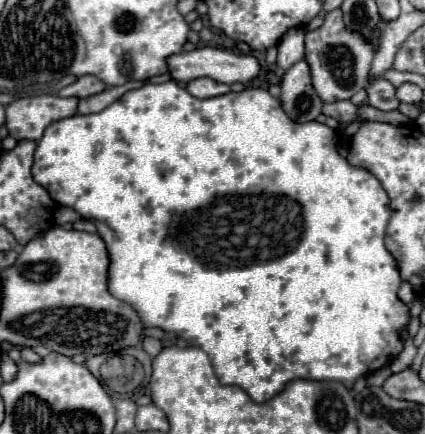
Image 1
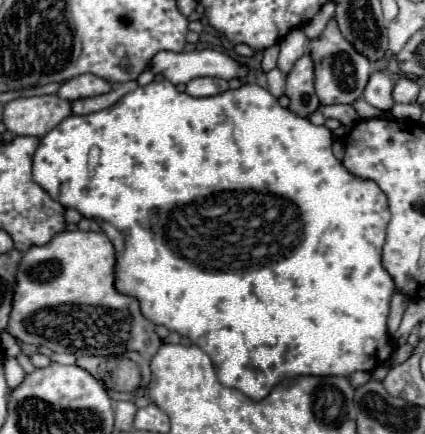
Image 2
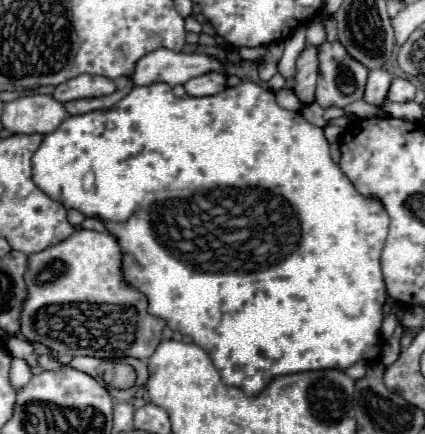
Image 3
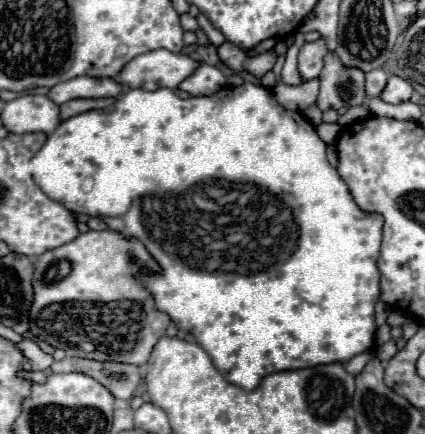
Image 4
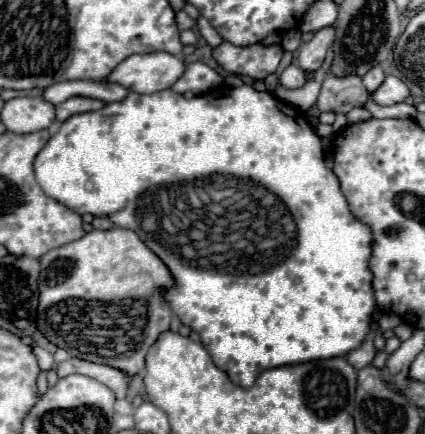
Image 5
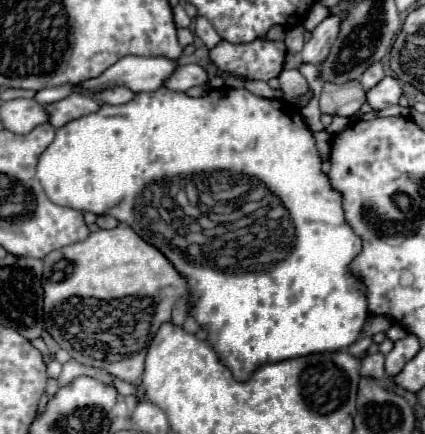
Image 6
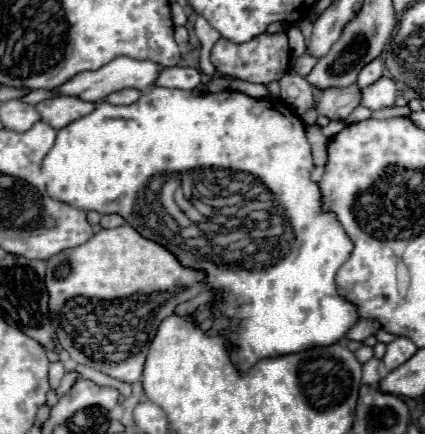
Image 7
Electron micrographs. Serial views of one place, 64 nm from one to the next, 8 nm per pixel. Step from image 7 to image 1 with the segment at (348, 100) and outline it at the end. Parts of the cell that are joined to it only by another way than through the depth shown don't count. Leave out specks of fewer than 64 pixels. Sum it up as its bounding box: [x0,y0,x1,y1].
[306,8,374,102]

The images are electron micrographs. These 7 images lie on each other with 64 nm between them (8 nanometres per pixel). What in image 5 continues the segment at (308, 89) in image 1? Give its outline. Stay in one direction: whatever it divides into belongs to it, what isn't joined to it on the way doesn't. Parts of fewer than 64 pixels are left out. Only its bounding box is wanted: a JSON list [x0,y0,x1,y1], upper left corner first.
[298,28,334,72]

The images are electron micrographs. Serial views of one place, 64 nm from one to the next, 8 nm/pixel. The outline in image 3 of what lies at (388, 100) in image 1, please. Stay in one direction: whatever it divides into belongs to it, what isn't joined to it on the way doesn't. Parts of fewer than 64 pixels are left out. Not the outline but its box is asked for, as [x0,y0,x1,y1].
[364,70,392,106]

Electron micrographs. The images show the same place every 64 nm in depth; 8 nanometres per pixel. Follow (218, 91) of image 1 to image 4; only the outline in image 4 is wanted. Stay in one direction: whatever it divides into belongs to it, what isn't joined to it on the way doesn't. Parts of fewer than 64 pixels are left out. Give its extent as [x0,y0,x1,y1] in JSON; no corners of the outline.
[178,64,226,96]

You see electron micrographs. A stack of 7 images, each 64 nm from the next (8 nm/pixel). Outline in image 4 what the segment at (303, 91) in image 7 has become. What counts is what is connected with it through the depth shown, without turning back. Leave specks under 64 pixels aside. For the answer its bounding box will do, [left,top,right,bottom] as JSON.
[282,32,304,84]

